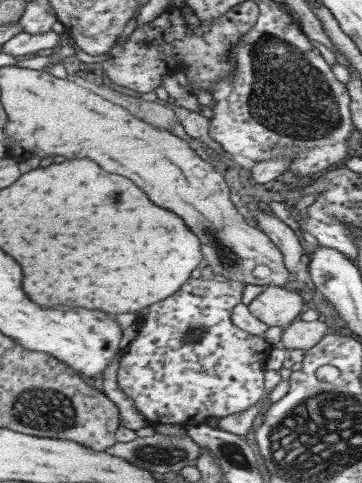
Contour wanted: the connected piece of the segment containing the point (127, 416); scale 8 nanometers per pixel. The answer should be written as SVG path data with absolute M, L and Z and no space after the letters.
M116 356L104 370L102 374L103 393L118 406L120 410L121 426L128 430L137 431L140 428L150 425L150 422L136 409L135 402L127 396L117 384L117 371L121 358Z

